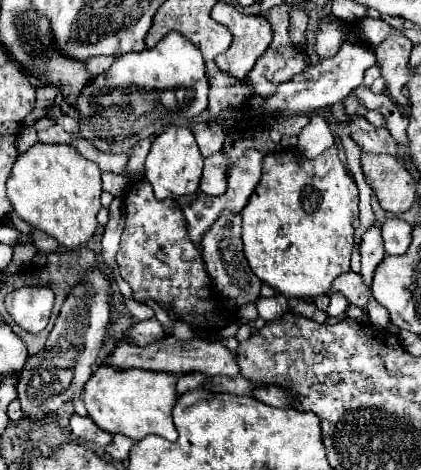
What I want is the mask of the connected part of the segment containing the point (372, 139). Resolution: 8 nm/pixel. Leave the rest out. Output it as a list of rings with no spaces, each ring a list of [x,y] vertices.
[[[354,115],[352,117],[352,139],[356,145],[360,145],[364,151],[370,151],[370,153],[392,153],[398,157],[396,153],[396,141],[390,137],[390,133],[386,129],[376,129],[372,127],[364,117],[358,117]]]

